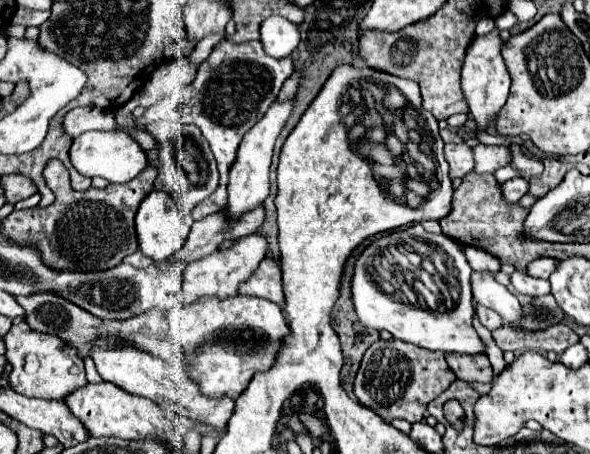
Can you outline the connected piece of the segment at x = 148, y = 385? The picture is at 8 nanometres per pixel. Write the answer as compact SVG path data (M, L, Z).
M102 337L94 343L90 357L94 359L96 369L104 381L114 383L116 387L120 387L132 395L146 397L146 399L158 403L162 409L168 409L180 417L208 423L220 433L226 431L228 419L234 413L234 399L232 397L218 397L218 399L204 397L204 393L200 393L200 387L184 371L176 373L162 359L152 357L152 355L138 351L134 347L118 347L118 345L110 347L110 339L106 339L106 337Z

